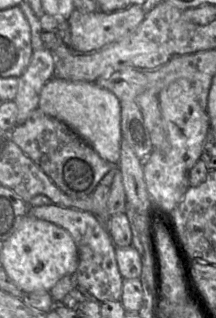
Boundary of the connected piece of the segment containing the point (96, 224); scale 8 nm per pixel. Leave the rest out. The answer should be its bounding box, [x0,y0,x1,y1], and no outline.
[28,204,123,301]

